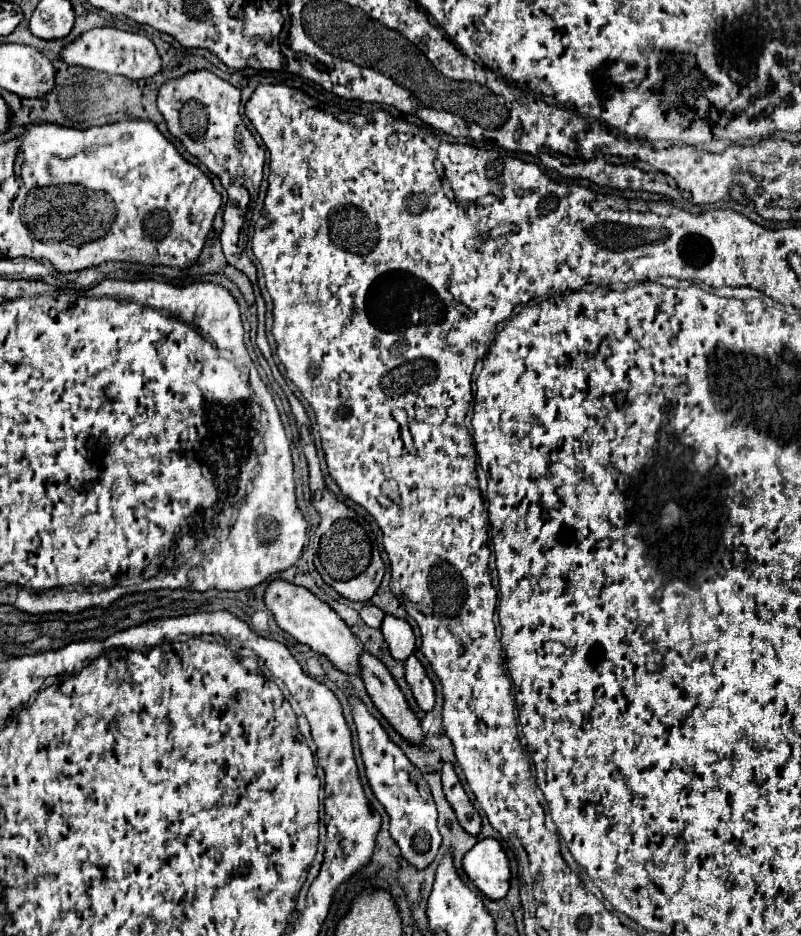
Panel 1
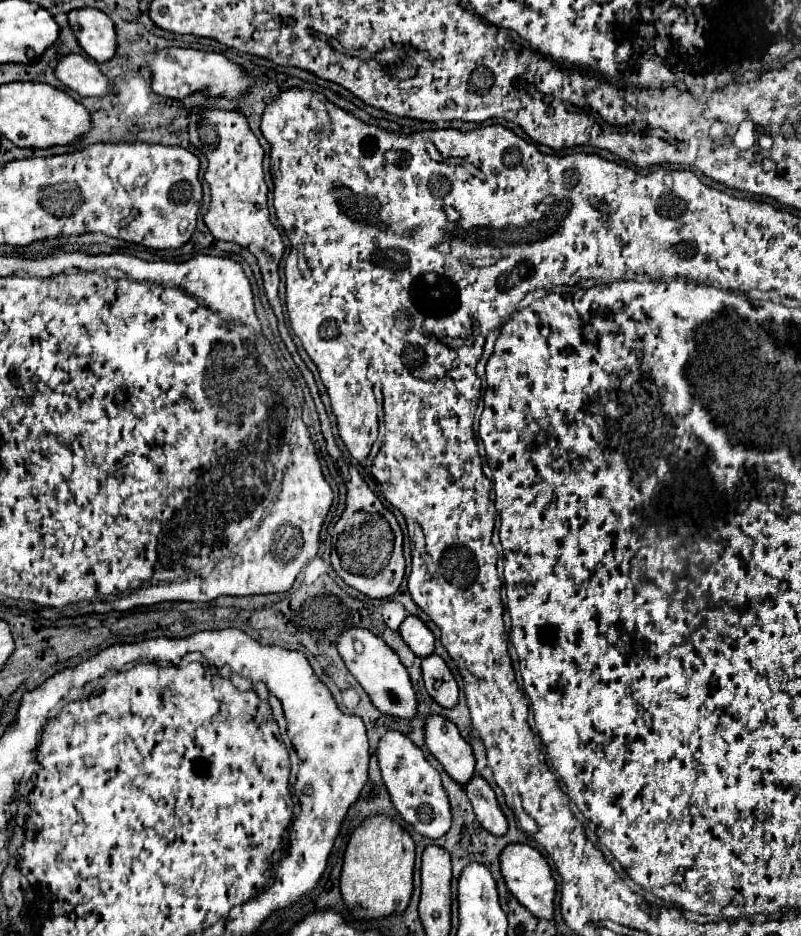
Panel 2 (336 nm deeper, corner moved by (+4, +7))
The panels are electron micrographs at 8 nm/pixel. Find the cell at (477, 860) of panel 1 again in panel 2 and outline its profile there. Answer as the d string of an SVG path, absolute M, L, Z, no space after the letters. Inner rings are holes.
M513 843L507 845L501 851L501 861L499 861L499 869L503 875L503 881L507 885L507 889L513 893L513 897L525 907L529 909L535 917L543 917L543 919L551 919L553 917L553 897L555 897L555 881L551 877L551 869L545 861L545 857L523 843Z

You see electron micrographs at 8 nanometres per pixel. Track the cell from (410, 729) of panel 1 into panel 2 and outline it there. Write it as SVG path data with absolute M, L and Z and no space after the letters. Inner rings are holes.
M427 715L423 731L429 753L445 767L453 781L465 785L475 773L475 757L471 745L459 735L455 723L441 715Z

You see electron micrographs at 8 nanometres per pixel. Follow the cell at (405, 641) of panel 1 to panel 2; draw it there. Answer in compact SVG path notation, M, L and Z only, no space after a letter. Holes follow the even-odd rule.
M413 615L405 617L405 621L399 627L399 633L403 641L409 645L409 649L417 653L417 657L427 657L433 653L435 637L419 617L413 617Z

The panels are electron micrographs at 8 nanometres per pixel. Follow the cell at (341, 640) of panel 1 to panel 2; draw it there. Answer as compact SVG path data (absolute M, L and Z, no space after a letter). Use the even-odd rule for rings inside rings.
M351 627L341 631L335 643L341 659L345 661L345 667L359 681L359 685L365 689L365 693L381 713L401 717L401 719L411 719L415 715L417 703L415 703L413 685L409 681L409 673L399 661L397 653L381 637L373 635L367 629Z

